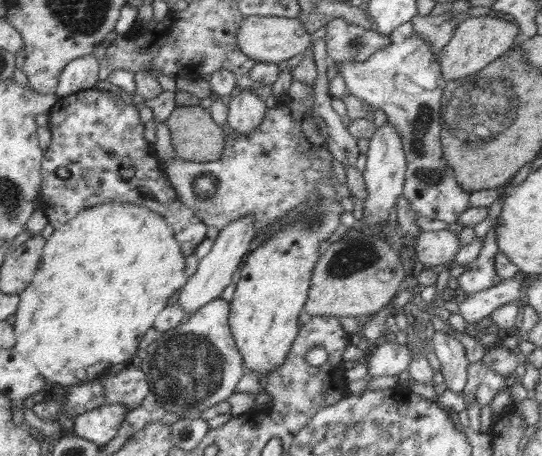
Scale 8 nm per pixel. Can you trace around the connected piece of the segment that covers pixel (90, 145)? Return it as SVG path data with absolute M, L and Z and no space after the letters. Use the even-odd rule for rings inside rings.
M90 88L57 99L48 113L52 137L49 149L44 151L40 171L39 207L55 230L93 205L135 203L159 213L167 221L185 257L195 253L196 247L206 238L208 226L175 195L154 145L145 140L144 125L135 104L127 105L109 91ZM130 166L136 169L135 174L126 181L119 169ZM61 167L69 171L69 178L57 176L55 171Z

